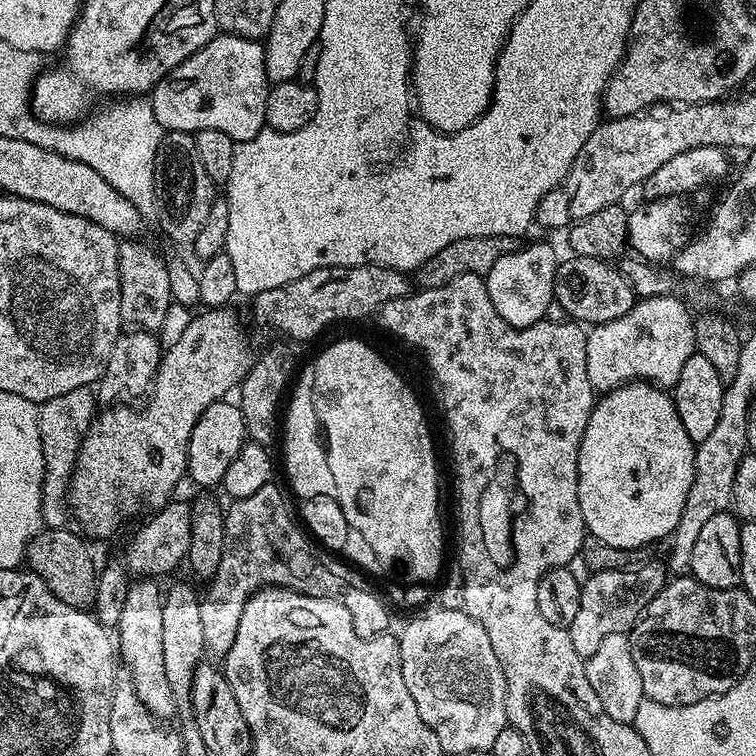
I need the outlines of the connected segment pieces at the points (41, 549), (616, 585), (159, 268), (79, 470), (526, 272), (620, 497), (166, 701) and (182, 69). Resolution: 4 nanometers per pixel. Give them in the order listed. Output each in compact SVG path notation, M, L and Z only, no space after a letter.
M69 527L44 528L31 540L25 552L27 567L36 572L50 588L50 592L66 605L84 610L94 601L96 594L97 565L91 552L88 550L87 541L77 532L70 531Z
M645 562L638 570L623 572L622 570L602 570L591 573L582 590L582 602L578 602L578 615L574 622L567 626L570 642L574 642L574 650L582 657L588 657L598 650L606 634L627 633L632 625L640 619L645 607L664 589L666 568L663 563Z
M132 238L119 241L118 272L122 290L120 319L129 329L156 334L161 331L167 308L174 301L172 276L168 273L167 262L154 249L147 248L144 244L135 244L136 242Z
M228 306L209 308L201 311L201 316L193 315L182 338L168 346L161 355L156 378L147 397L148 404L105 407L89 426L68 487L71 515L84 527L82 532L85 537L112 536L143 508L159 510L173 499L172 491L179 486L180 479L185 479L188 471L188 443L198 418L206 406L225 399L228 391L231 388L233 391L252 368L254 351L248 345L248 336L240 329L240 320L232 310Z
M528 244L517 246L513 252L502 254L494 266L490 266L486 282L486 294L494 302L494 310L506 318L515 328L534 326L549 315L548 307L553 307L556 294L556 269L558 255L548 244Z
M634 380L631 384L624 384L605 392L592 405L592 413L586 422L586 434L582 436L582 446L578 452L578 506L582 506L582 518L585 529L594 538L606 542L606 546L619 548L647 549L647 544L655 540L667 541L672 531L678 526L682 510L686 506L686 494L690 494L690 482L694 482L694 462L696 461L697 441L686 434L686 426L682 426L682 418L678 418L676 404L665 389L647 381Z
M140 578L129 583L126 602L122 606L122 618L118 625L120 641L120 659L127 675L132 677L134 690L142 704L157 721L168 722L172 715L177 715L176 695L166 678L164 651L162 650L162 606L164 592L152 578Z
M218 34L152 87L150 103L154 118L158 118L165 132L195 134L202 130L222 130L222 134L230 134L232 140L239 142L265 131L269 87L263 43Z

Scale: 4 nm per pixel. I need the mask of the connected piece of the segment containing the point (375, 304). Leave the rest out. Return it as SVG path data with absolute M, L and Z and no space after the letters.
M359 264L353 268L319 268L286 286L258 293L251 301L252 312L258 323L269 324L274 331L289 336L284 337L289 341L312 340L335 320L375 317L386 302L408 295L408 280L403 272L373 264Z

